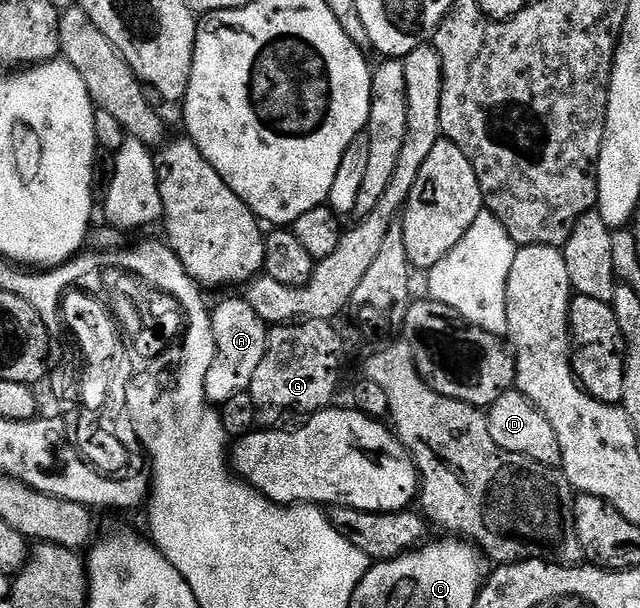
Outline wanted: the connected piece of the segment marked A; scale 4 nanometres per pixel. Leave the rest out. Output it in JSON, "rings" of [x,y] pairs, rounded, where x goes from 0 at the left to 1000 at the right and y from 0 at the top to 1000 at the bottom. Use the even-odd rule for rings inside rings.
{"rings":[[[383,488],[353,490],[341,505],[333,505],[328,518],[334,548],[334,590],[322,612],[320,648],[323,661],[345,664],[356,651],[383,648],[391,627],[413,592],[419,531],[394,507]]]}

